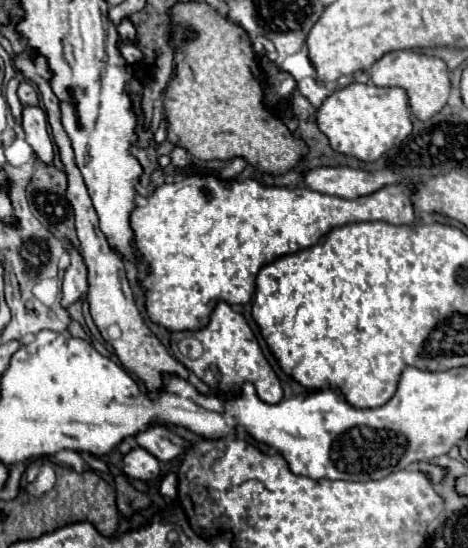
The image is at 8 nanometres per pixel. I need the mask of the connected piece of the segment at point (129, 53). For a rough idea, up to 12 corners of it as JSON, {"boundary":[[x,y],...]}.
{"boundary":[[118,39],[118,51],[130,65],[142,59],[134,43]]}

